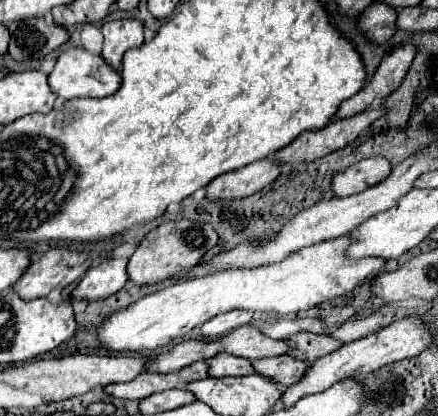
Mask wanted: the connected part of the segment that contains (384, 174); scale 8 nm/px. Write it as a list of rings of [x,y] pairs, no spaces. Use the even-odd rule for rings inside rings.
[[[366,158],[358,164],[352,164],[348,170],[338,174],[332,182],[336,196],[352,196],[364,192],[368,186],[376,186],[388,178],[392,164],[386,158]]]

